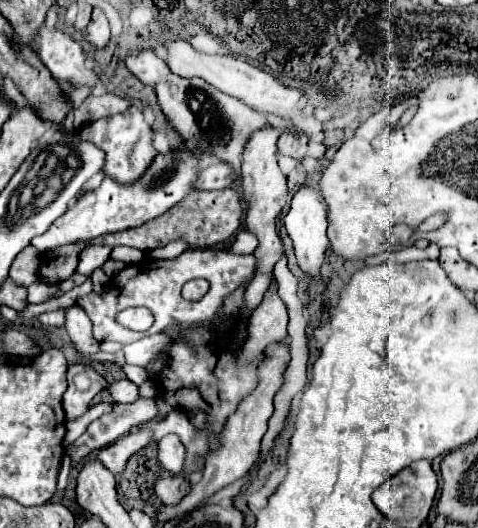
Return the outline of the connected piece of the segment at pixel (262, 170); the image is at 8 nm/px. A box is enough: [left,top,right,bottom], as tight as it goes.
[241,127,287,275]

